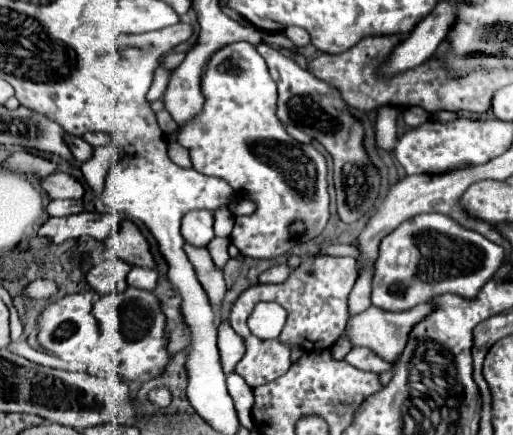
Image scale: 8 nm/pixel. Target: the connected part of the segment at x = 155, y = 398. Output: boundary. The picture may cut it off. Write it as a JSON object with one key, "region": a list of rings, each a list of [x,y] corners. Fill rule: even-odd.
{"region":[[[155,388],[149,392],[149,400],[159,404],[161,408],[165,408],[171,402],[171,392],[169,392],[169,388]]]}

